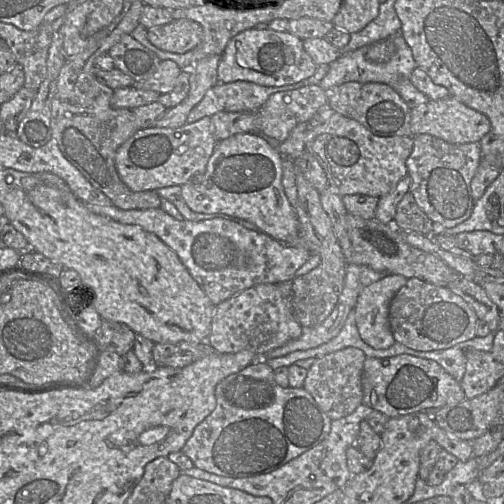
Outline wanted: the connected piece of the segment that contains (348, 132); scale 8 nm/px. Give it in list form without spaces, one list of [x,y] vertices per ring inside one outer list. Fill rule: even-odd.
[[[327,97],[327,107],[318,116],[314,117],[313,119],[307,122],[311,123],[312,128],[305,136],[304,153],[310,153],[318,160],[318,162],[324,169],[325,174],[327,176],[327,180],[328,180],[327,189],[329,189],[331,192],[339,196],[361,194],[361,195],[367,195],[367,196],[380,198],[392,192],[396,188],[399,181],[403,179],[404,177],[408,176],[406,160],[408,159],[408,157],[410,156],[413,150],[412,136],[378,137],[374,135],[373,133],[371,133],[368,129],[366,129],[362,124],[360,124],[358,121],[354,120],[353,118],[349,116],[343,116],[331,110],[328,107],[328,97]]]

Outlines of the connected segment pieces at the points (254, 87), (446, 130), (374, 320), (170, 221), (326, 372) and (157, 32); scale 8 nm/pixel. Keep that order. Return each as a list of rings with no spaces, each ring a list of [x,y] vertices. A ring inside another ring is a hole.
[[[328,64],[317,65],[317,69],[311,77],[294,84],[279,87],[261,86],[247,81],[217,83],[206,92],[202,100],[190,111],[186,122],[190,124],[203,117],[211,117],[220,111],[256,111],[272,94],[298,89],[311,84],[319,85],[328,71]]]
[[[451,96],[441,100],[429,100],[411,109],[410,126],[412,136],[429,134],[450,144],[479,143],[491,129],[491,123],[484,114]]]
[[[387,274],[365,287],[354,306],[355,321],[361,339],[375,349],[386,349],[395,343],[389,324],[389,307],[407,278]]]
[[[85,205],[96,214],[123,224],[139,225],[145,231],[154,233],[178,255],[214,305],[258,284],[290,282],[311,254],[303,245],[283,243],[260,230],[250,230],[223,218],[177,220],[161,207],[123,210],[115,205]]]
[[[346,347],[315,359],[307,370],[303,388],[331,420],[351,414],[363,400],[362,372],[366,355],[355,347]]]
[[[178,18],[148,29],[148,40],[157,48],[176,54],[194,50],[203,40],[202,26],[190,19]]]

